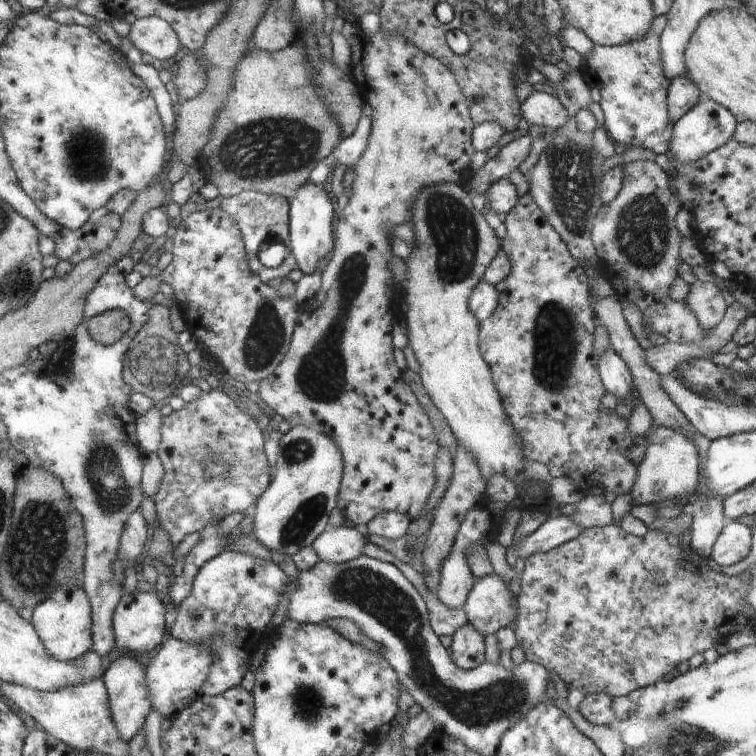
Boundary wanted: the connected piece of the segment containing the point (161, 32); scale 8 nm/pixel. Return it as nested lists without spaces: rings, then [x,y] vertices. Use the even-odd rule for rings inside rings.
[[[162,17],[138,18],[132,24],[129,36],[144,54],[150,54],[158,60],[174,58],[182,50],[180,34]]]

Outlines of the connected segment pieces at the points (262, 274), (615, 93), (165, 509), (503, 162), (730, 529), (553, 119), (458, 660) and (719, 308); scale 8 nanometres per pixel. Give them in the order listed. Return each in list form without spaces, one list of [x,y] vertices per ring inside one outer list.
[[[258,191],[242,192],[238,196],[226,198],[224,195],[218,196],[216,200],[207,200],[200,192],[192,194],[187,202],[180,206],[180,216],[185,219],[191,213],[198,210],[218,209],[228,210],[230,214],[234,214],[234,218],[238,218],[238,224],[242,228],[242,234],[246,234],[246,250],[250,250],[248,256],[249,265],[252,267],[254,274],[258,274],[262,282],[268,284],[278,276],[284,276],[286,270],[282,270],[282,266],[278,268],[266,268],[260,264],[259,252],[262,242],[280,241],[284,246],[290,246],[289,236],[289,202],[287,198],[280,195],[270,195]]]
[[[667,15],[657,16],[642,40],[631,40],[612,47],[594,45],[590,56],[585,58],[602,84],[599,104],[604,112],[605,131],[618,148],[646,148],[656,155],[666,154],[668,150],[674,122],[667,110],[670,81],[664,74],[660,58],[660,35],[666,22]]]
[[[220,387],[203,391],[193,402],[185,403],[182,409],[165,416],[159,454],[166,476],[155,499],[160,527],[170,532],[175,545],[179,546],[194,532],[204,532],[212,522],[220,522],[230,514],[246,514],[246,510],[269,488],[270,466],[262,446],[264,436],[258,430],[258,424],[244,412],[238,400],[230,398],[228,391]]]
[[[530,132],[523,135],[502,148],[495,158],[488,159],[483,166],[474,171],[474,178],[468,183],[475,194],[486,194],[492,182],[508,177],[530,154],[533,137]]]
[[[736,519],[725,520],[710,557],[720,566],[732,566],[748,556],[751,546],[751,528]]]
[[[541,91],[527,93],[522,102],[522,114],[530,127],[544,125],[558,129],[573,121],[558,98]]]
[[[466,622],[452,636],[452,645],[448,648],[454,664],[462,670],[480,666],[485,660],[485,637],[476,632],[476,628]]]
[[[696,280],[683,300],[697,315],[698,322],[705,331],[712,330],[724,320],[728,308],[718,286],[710,281]]]

